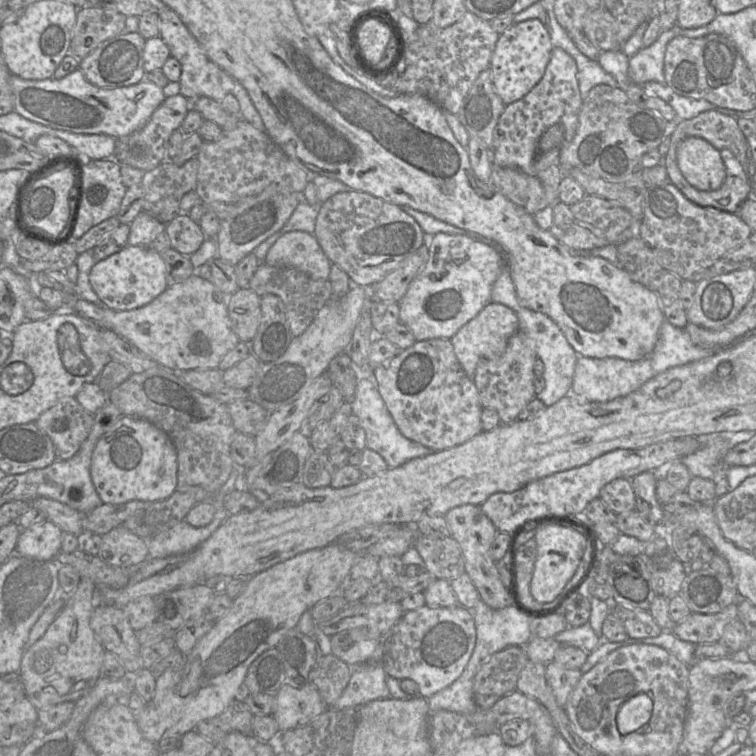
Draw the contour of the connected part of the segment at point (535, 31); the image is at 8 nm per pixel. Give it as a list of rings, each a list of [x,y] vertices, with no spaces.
[[[538,19],[514,24],[499,35],[491,57],[490,69],[496,93],[505,105],[509,105],[523,98],[542,79],[553,45],[548,31]]]

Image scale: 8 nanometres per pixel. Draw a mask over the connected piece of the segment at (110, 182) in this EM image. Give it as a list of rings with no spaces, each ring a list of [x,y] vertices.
[[[113,158],[91,160],[79,168],[79,205],[72,232],[73,240],[82,237],[89,229],[116,216],[127,191],[120,172],[121,166]]]

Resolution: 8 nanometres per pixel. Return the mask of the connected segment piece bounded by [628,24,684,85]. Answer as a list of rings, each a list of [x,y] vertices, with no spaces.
[[[676,24],[671,29],[663,31],[653,44],[629,57],[628,76],[634,84],[643,85],[649,81],[666,84],[665,51],[673,38],[683,34],[683,29]]]

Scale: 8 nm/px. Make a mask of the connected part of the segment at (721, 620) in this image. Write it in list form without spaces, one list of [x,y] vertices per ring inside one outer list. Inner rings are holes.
[[[737,603],[728,605],[716,614],[691,613],[676,623],[672,633],[679,639],[696,645],[720,642],[726,625],[738,619],[737,613]]]

